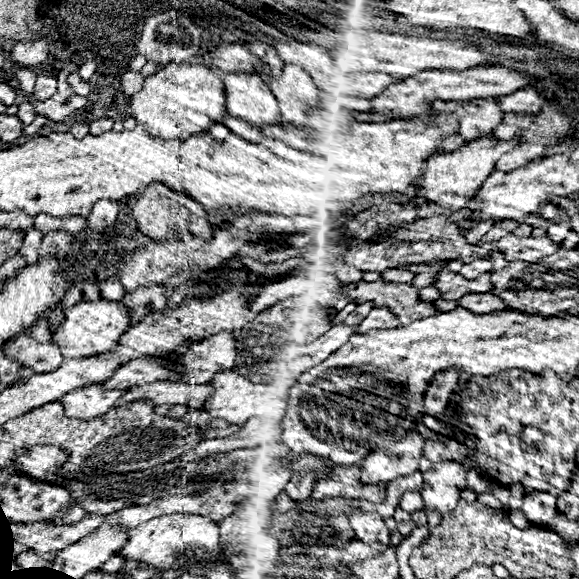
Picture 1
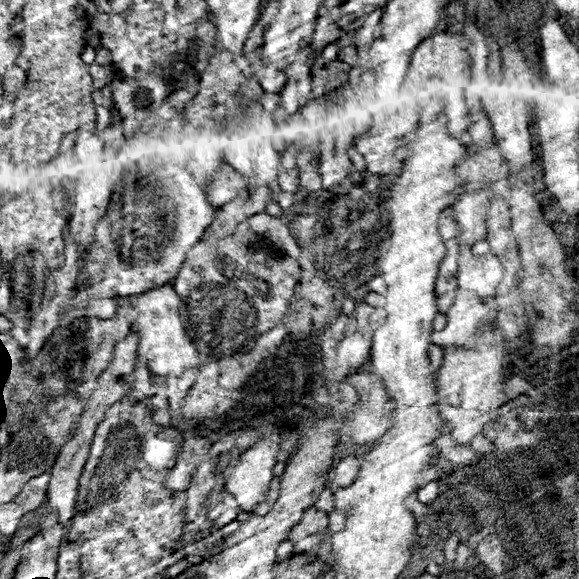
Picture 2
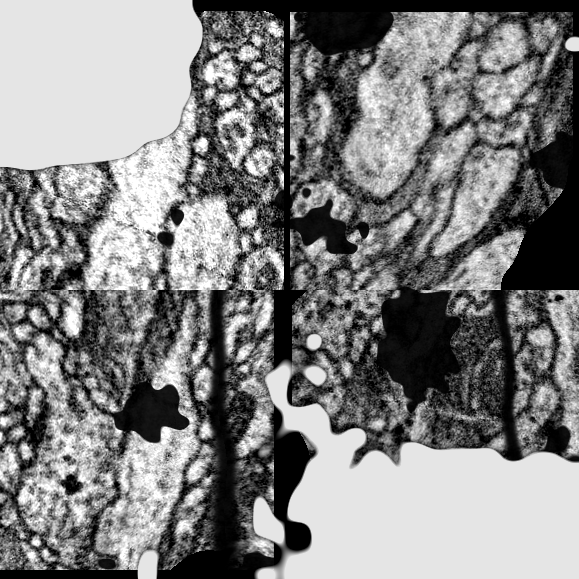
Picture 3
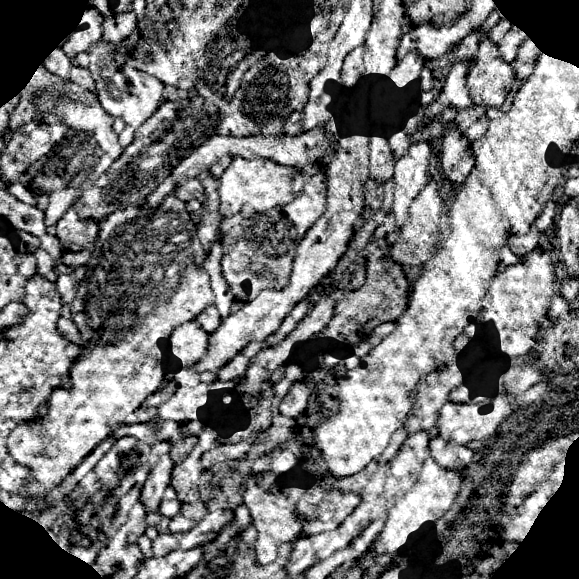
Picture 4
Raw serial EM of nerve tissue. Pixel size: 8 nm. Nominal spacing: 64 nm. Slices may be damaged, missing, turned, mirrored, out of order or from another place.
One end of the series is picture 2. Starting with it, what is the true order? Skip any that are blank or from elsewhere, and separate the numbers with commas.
2, 1, 3, 4

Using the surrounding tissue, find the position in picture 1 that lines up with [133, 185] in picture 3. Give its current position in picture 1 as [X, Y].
[141, 173]

